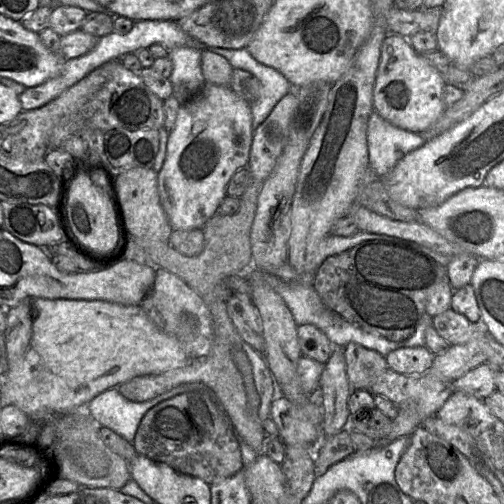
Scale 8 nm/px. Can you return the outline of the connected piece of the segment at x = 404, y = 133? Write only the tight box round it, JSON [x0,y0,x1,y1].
[367,111,427,178]

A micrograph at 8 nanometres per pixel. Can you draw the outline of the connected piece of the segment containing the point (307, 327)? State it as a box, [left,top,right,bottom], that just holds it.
[297,324,334,364]

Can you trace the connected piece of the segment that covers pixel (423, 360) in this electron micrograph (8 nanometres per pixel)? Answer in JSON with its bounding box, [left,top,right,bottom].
[385,346,434,376]

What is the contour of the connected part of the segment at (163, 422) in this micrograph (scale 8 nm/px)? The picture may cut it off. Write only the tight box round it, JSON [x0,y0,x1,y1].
[132,392,244,485]

